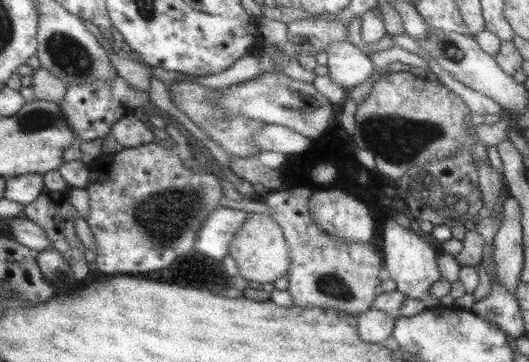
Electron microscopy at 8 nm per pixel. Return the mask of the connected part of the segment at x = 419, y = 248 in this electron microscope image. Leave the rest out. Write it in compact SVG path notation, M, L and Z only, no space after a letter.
M387 221L383 229L383 276L393 280L397 286L396 291L405 297L423 301L427 308L439 306L439 299L429 295L429 289L441 276L437 268L438 251L431 248L423 239L418 237L411 229L401 227L395 221Z

